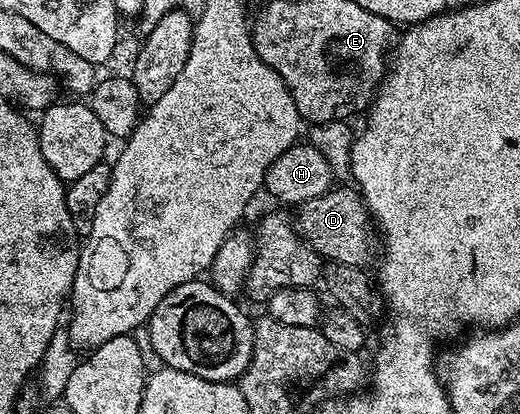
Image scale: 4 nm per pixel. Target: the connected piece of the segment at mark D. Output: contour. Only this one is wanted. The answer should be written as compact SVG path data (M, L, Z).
M349 185L334 186L319 197L311 197L311 201L300 204L296 208L295 226L298 235L321 256L322 260L365 269L370 266L368 263L373 259L373 246L378 246L379 239L361 192L347 186Z

